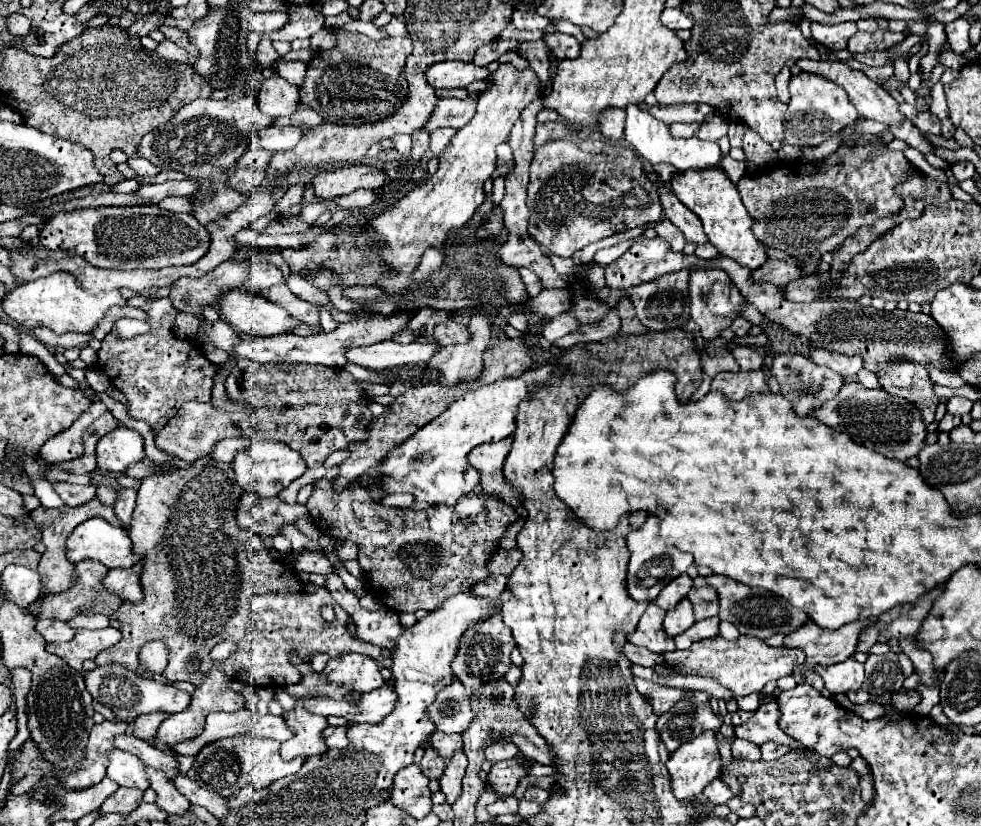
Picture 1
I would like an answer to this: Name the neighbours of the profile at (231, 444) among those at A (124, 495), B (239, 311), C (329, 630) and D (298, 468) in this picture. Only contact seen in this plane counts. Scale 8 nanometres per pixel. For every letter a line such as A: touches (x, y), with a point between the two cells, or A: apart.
A: apart
B: apart
C: touches (220, 461)
D: touches (240, 451)

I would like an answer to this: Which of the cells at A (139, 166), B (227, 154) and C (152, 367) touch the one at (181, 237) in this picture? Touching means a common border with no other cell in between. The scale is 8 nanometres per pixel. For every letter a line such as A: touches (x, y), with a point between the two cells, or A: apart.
A: apart
B: touches (198, 220)
C: apart

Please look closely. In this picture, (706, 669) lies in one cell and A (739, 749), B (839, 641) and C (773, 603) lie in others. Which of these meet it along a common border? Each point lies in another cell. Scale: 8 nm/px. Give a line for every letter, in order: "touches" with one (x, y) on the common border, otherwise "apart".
A: apart
B: touches (800, 650)
C: touches (752, 636)

